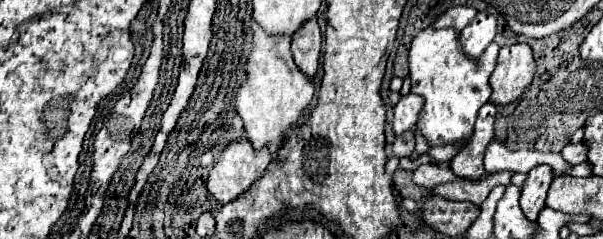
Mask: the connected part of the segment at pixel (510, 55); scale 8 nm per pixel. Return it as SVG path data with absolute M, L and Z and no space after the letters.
M517 43L501 47L497 55L497 67L491 75L493 93L489 103L509 105L531 85L535 75L535 59L529 45Z

